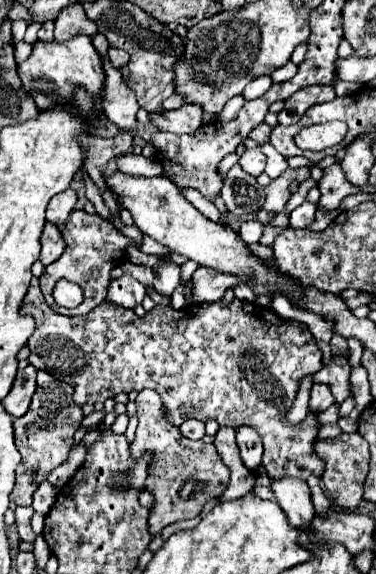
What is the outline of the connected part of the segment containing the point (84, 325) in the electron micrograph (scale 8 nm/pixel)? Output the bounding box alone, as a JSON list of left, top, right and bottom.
[24,277,324,481]

